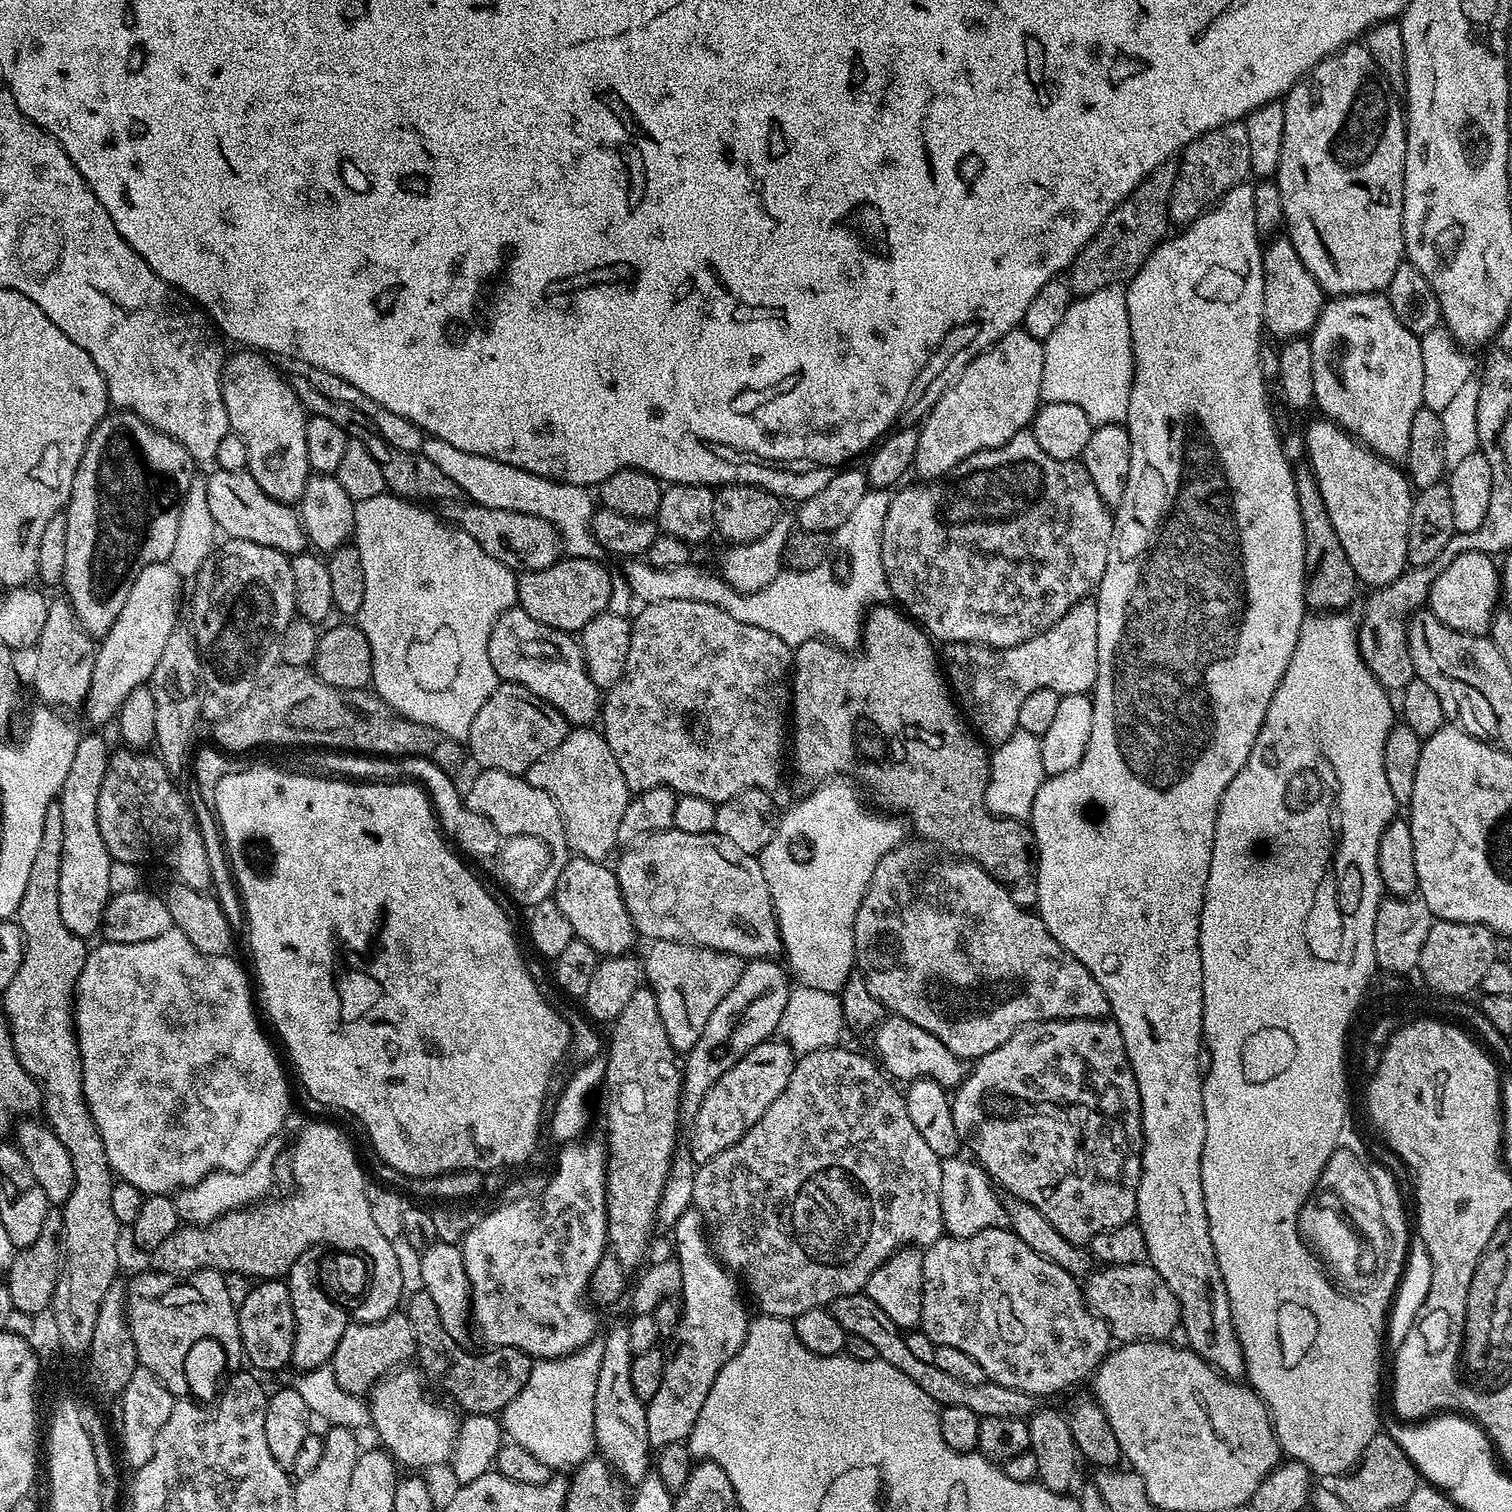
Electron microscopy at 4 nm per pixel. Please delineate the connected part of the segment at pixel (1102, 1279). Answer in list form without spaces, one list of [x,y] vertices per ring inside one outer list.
[[[1151,1264],[1111,1265],[1099,1270],[1093,1271],[1085,1281],[1085,1300],[1088,1307],[1108,1324],[1115,1341],[1165,1341],[1175,1329],[1179,1329],[1180,1303],[1177,1296]]]

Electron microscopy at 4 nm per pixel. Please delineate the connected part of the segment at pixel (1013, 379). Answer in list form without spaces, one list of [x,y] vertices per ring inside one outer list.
[[[1017,326],[1004,335],[996,344],[992,344],[974,357],[962,370],[957,380],[946,389],[942,398],[932,407],[931,412],[924,417],[919,425],[918,450],[914,472],[921,481],[938,480],[947,476],[953,468],[959,466],[962,460],[970,458],[987,448],[997,448],[1014,434],[1025,431],[1031,425],[1036,409],[1041,407],[1040,391],[1042,390],[1042,362],[1044,361],[1044,345],[1035,340],[1023,327]]]

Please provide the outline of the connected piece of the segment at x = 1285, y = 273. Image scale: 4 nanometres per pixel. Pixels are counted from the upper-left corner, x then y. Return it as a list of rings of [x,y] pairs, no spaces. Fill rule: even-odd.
[[[1269,239],[1263,249],[1262,318],[1265,333],[1269,337],[1277,336],[1277,341],[1283,342],[1304,338],[1311,333],[1318,322],[1320,311],[1324,309],[1326,293],[1318,286],[1314,274],[1302,266],[1302,258],[1298,258],[1298,250],[1294,250],[1291,240],[1278,239]]]

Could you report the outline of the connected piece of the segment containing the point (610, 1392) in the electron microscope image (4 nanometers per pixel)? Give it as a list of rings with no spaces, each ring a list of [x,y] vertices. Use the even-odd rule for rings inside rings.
[[[628,1326],[612,1328],[608,1337],[604,1336],[602,1341],[604,1349],[594,1393],[596,1448],[625,1485],[635,1486],[642,1482],[644,1476],[649,1475],[650,1445],[646,1434],[648,1409],[645,1401],[640,1400],[638,1394],[634,1394],[634,1386],[630,1383],[630,1368],[634,1355],[630,1346],[630,1330]]]

